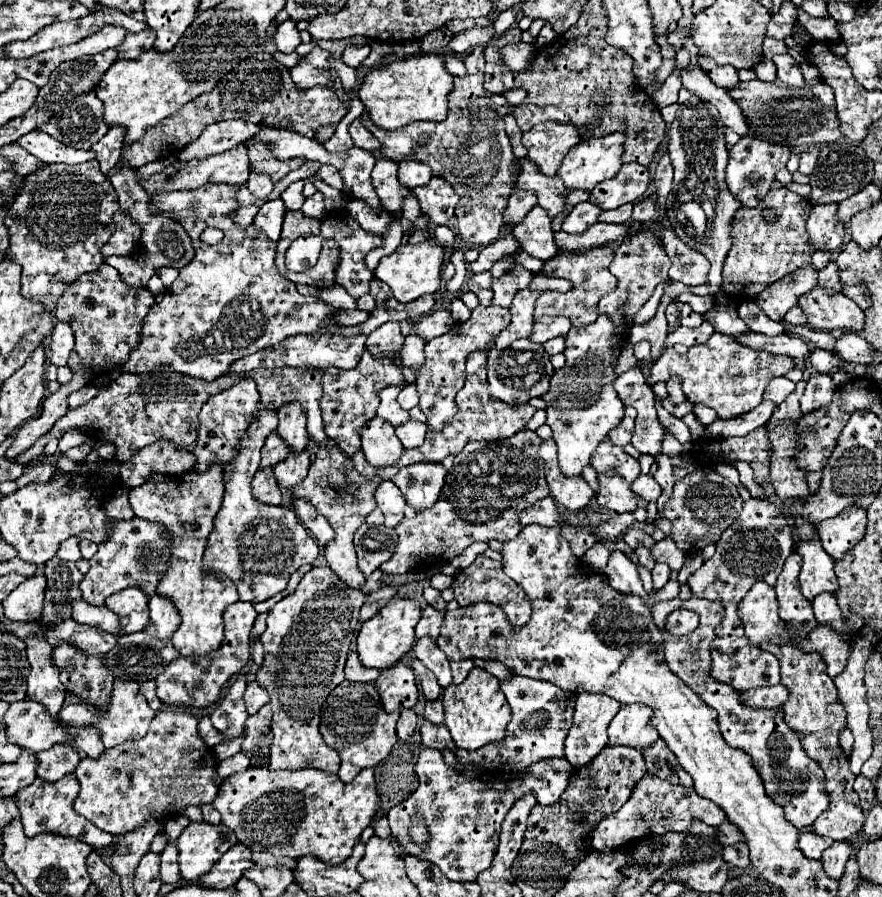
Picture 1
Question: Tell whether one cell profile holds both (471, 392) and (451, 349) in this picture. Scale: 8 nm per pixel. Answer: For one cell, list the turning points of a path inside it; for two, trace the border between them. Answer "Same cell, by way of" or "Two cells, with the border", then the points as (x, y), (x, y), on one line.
Two cells, with the border (428, 431), (441, 431), (453, 421), (458, 412), (455, 398), (457, 392), (463, 388), (466, 380), (467, 358), (474, 351), (486, 353)

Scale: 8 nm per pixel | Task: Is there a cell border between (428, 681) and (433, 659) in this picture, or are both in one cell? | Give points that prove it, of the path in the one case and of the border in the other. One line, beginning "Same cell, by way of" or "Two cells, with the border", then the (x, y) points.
Two cells, with the border (415, 658), (419, 659), (429, 670), (431, 670), (433, 674), (435, 674), (438, 683), (442, 686), (442, 689)

